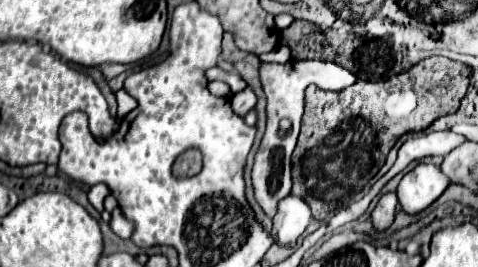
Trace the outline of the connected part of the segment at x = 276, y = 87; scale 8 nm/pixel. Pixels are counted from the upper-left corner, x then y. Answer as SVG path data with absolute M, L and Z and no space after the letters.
M288 61L284 65L280 63L262 63L260 65L260 81L268 99L266 111L266 133L262 137L260 149L254 159L252 169L252 185L258 203L262 205L264 213L268 217L274 217L278 211L280 199L284 199L292 189L292 175L290 175L290 157L296 147L296 139L300 133L300 121L304 115L304 91L308 85L318 85L324 91L340 91L356 81L356 77L330 61Z

